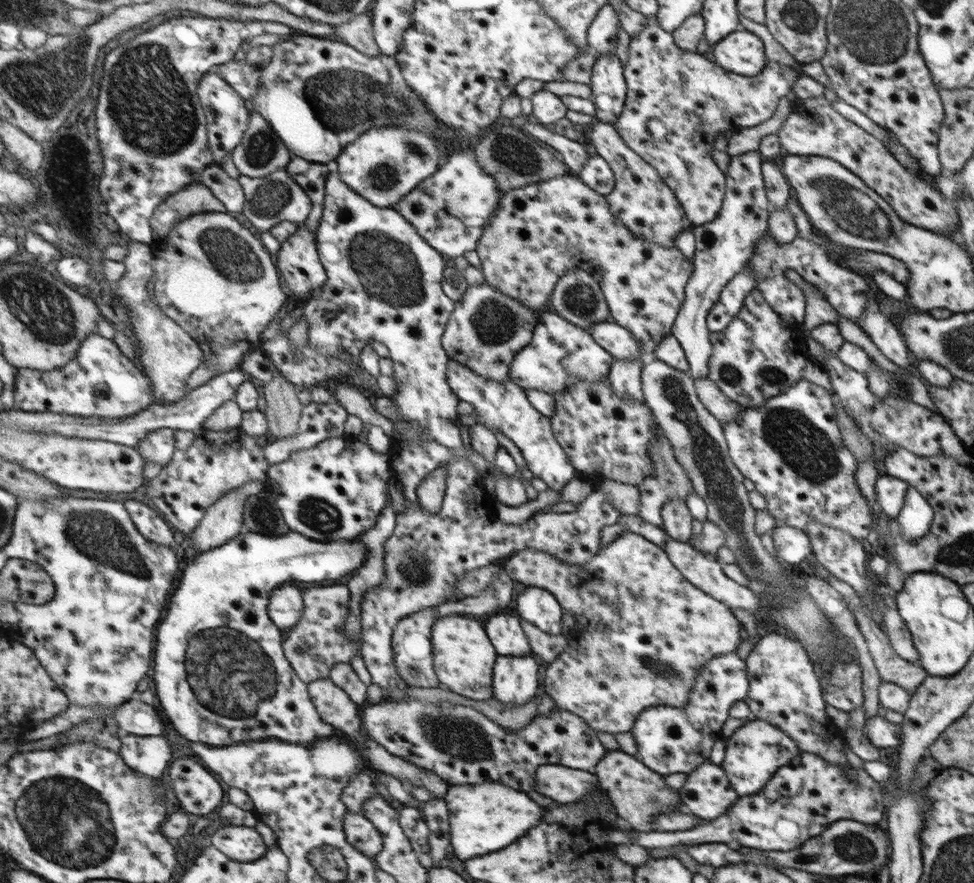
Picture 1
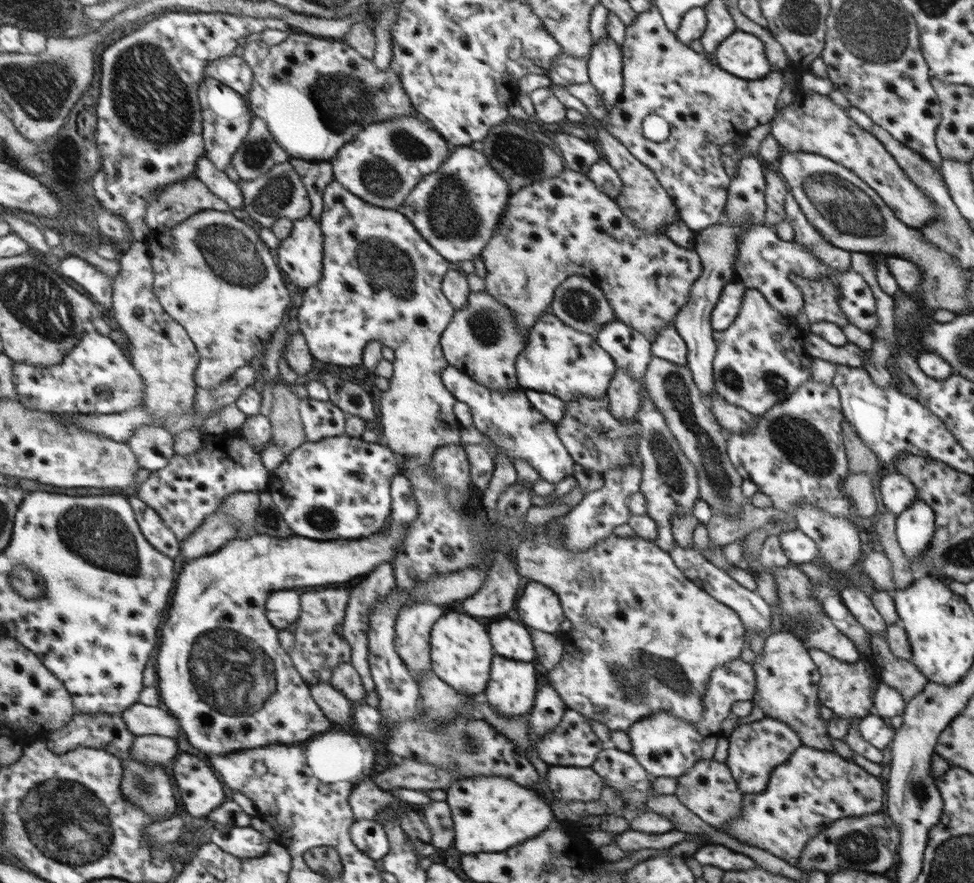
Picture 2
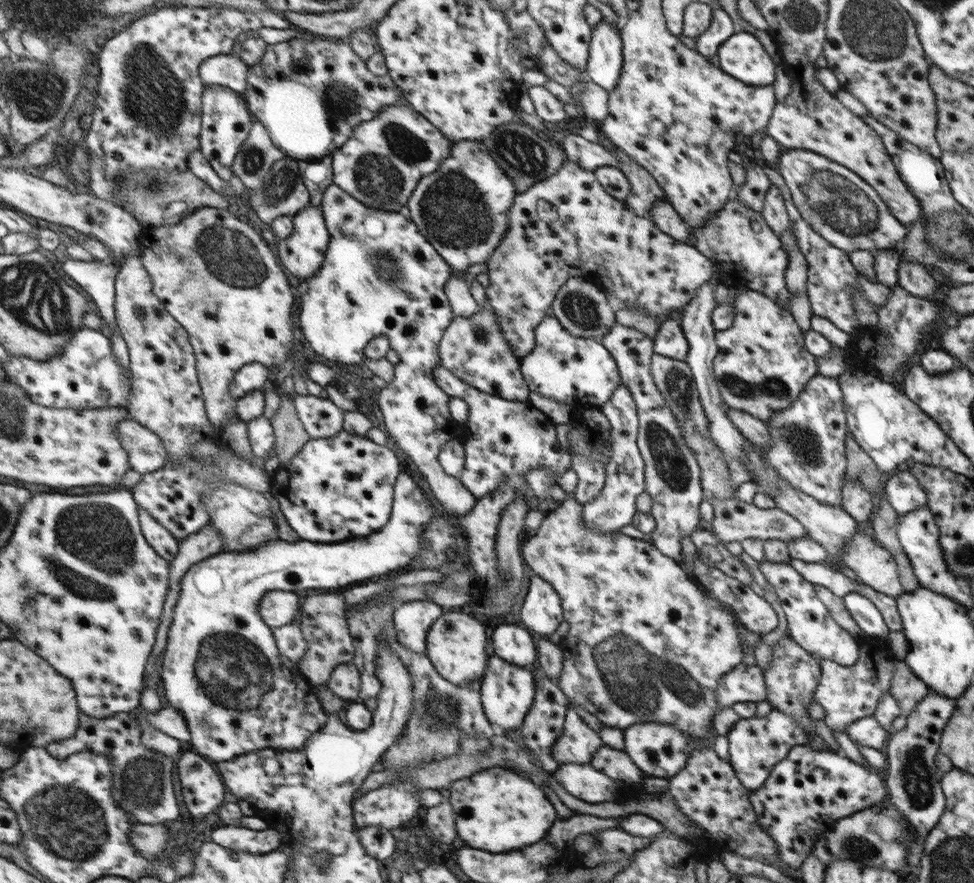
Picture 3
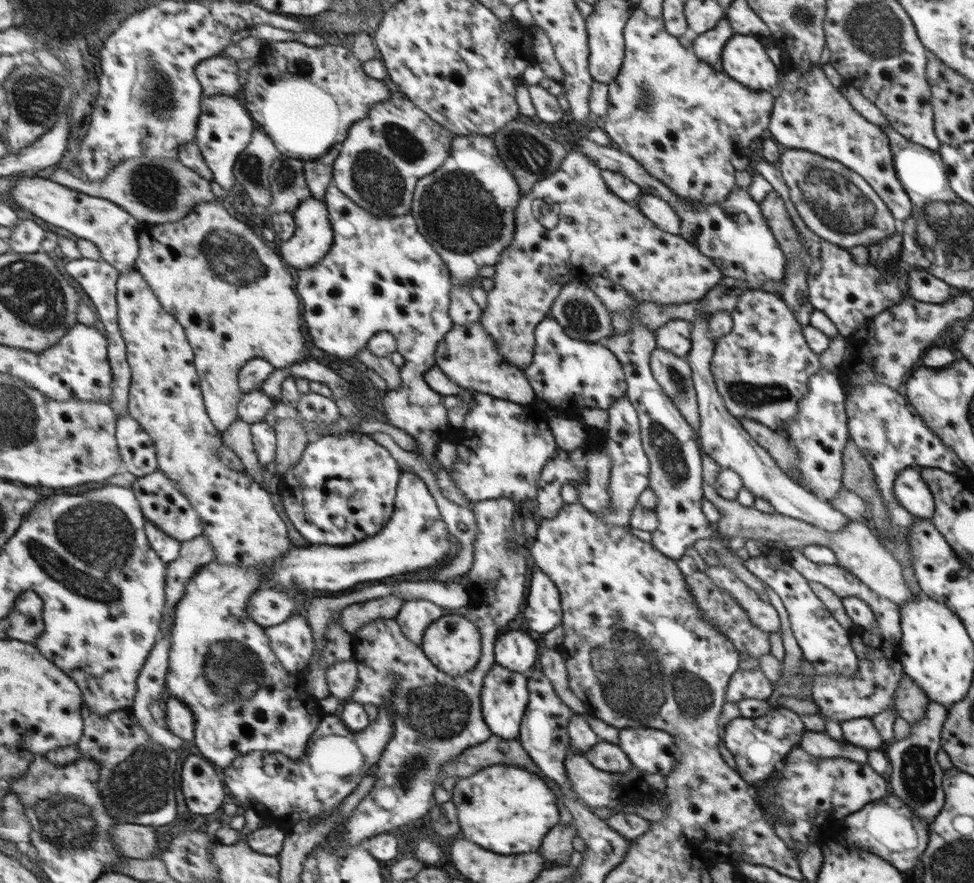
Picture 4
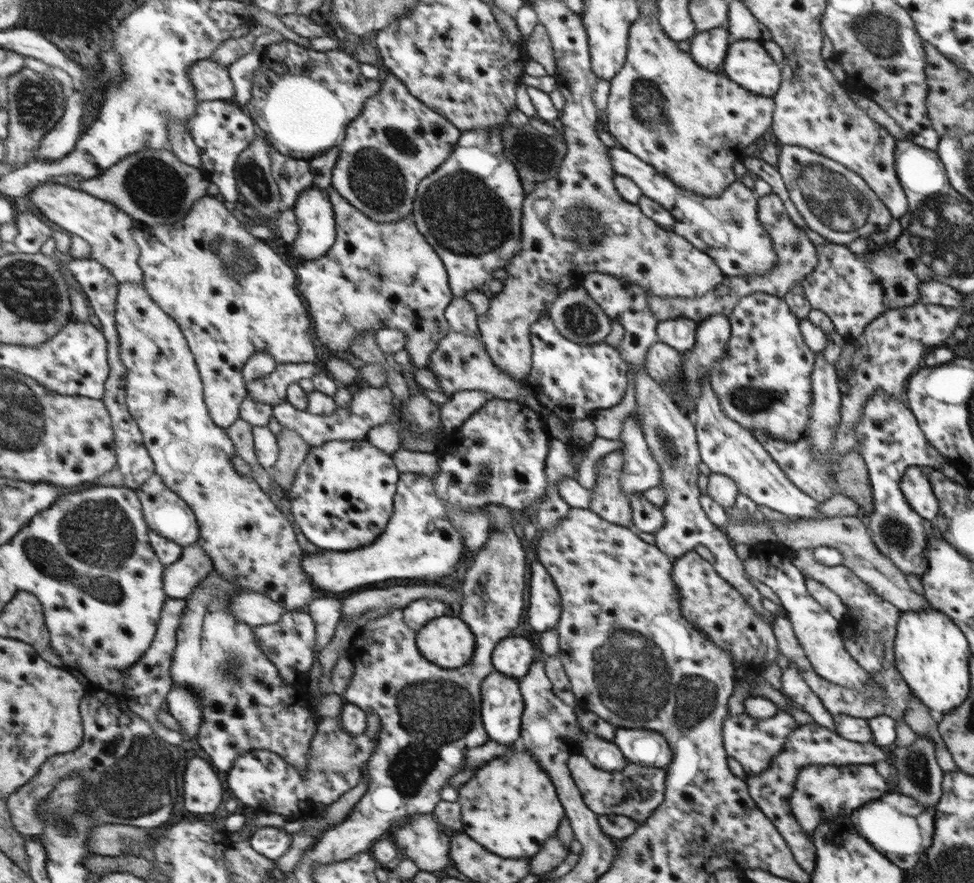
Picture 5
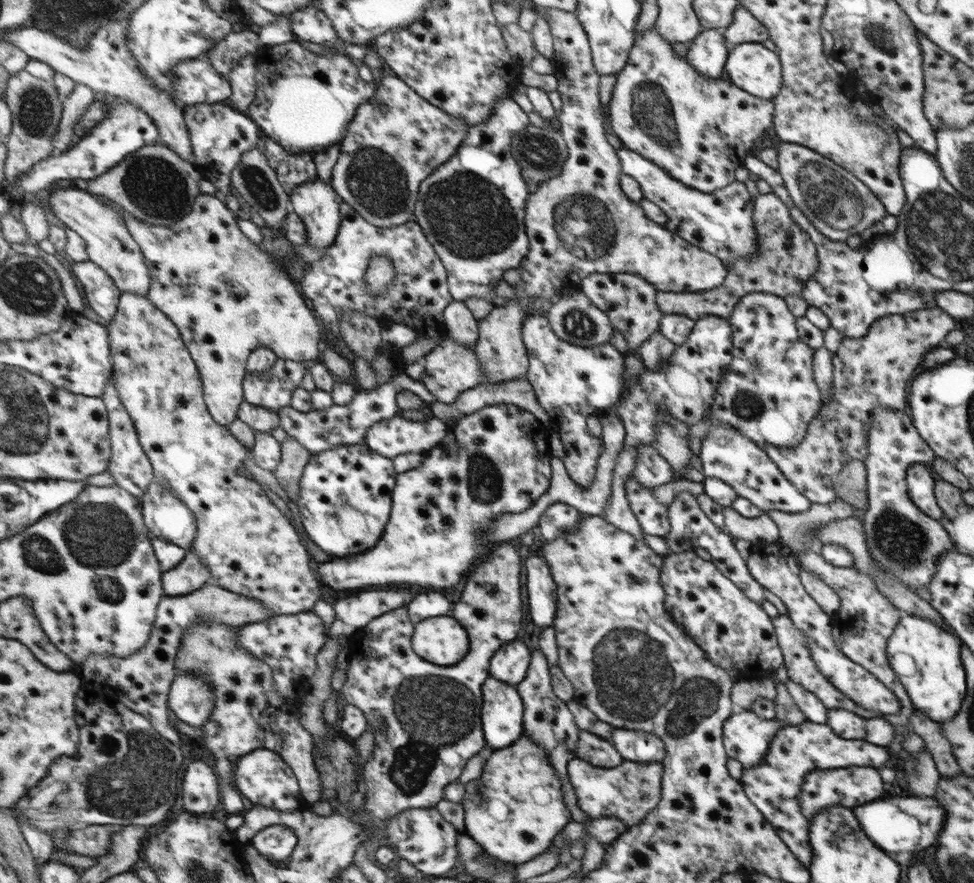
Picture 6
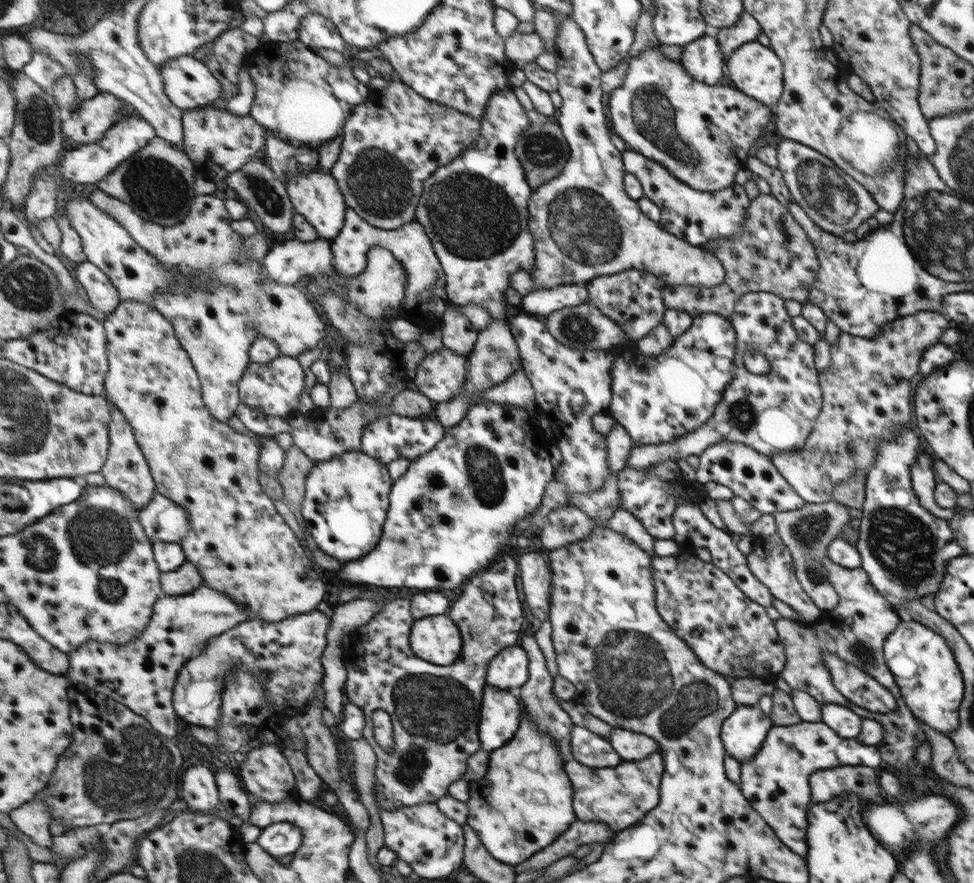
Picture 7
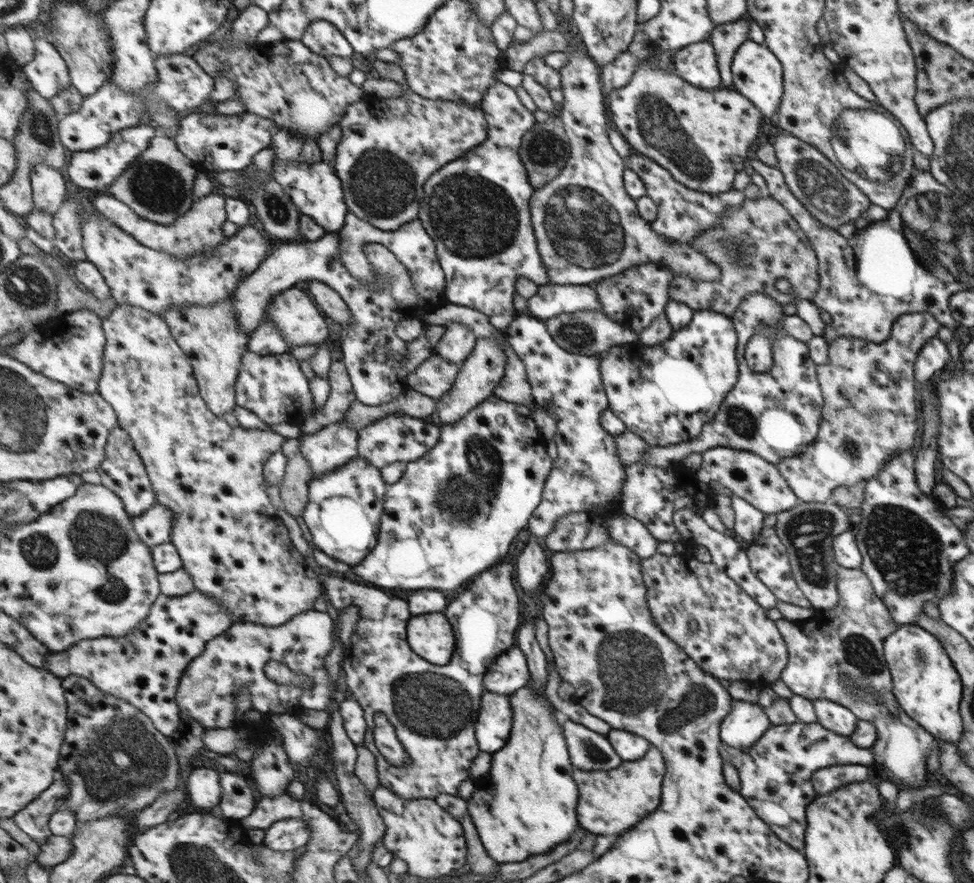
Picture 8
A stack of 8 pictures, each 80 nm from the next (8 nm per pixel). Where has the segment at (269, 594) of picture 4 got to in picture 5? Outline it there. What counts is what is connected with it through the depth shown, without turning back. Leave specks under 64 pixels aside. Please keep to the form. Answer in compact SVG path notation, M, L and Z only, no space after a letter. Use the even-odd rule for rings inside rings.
M240 591L228 598L228 609L240 620L253 626L275 624L287 610L280 602L261 591Z

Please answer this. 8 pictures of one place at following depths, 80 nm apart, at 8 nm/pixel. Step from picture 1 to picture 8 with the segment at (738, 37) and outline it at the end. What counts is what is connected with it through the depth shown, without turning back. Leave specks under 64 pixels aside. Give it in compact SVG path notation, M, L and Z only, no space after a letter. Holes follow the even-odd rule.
M747 39L737 47L730 62L733 90L749 99L749 102L752 102L753 106L770 120L773 120L777 114L782 95L782 66L779 66L777 59L764 44Z

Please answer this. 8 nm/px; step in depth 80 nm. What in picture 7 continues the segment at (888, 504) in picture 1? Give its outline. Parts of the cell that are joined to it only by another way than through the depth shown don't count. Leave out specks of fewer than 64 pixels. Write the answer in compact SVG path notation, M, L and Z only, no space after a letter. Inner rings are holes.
M925 450L917 458L915 464L911 466L911 482L913 491L916 492L916 498L929 514L936 515L937 518L949 520L954 515L955 508L941 508L935 504L933 498L933 488L938 479L932 469L933 455Z

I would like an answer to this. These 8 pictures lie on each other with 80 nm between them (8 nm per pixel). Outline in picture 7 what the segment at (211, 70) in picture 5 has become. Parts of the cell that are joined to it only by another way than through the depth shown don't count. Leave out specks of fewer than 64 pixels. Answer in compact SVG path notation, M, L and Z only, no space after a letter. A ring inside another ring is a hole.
M181 55L161 66L167 96L184 111L196 109L224 96L221 81L211 69L191 55Z

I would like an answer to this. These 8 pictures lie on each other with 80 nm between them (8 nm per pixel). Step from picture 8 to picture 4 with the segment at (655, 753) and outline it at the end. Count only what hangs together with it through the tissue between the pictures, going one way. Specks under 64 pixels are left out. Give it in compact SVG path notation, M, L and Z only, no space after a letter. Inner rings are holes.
M571 755L563 762L570 789L581 802L591 808L609 807L627 809L630 806L651 805L664 802L664 775L645 772L632 767L629 772L613 774L599 770L589 763L583 755Z

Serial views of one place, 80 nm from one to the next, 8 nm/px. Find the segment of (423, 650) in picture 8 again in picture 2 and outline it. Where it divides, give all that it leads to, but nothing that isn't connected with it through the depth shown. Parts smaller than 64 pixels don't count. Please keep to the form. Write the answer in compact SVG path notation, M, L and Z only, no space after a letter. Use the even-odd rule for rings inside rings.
M446 612L432 626L432 665L430 670L438 675L449 687L461 695L484 693L487 689L487 678L490 677L489 662L491 646L485 634L485 628L473 618L457 612Z

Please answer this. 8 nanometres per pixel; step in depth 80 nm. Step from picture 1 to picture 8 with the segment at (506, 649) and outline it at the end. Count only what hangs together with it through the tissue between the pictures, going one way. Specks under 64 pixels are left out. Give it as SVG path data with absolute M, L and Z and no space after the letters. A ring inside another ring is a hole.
M516 646L500 654L488 669L483 678L484 691L509 696L516 693L517 688L530 680L527 676L524 653Z

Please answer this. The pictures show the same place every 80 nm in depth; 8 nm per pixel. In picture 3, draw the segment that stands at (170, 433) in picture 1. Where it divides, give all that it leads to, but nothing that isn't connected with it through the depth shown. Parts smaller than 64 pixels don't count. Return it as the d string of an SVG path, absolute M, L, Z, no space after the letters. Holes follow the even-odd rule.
M133 418L119 423L118 437L129 453L132 469L138 473L152 473L168 462L168 450L164 438L147 425L141 425Z

